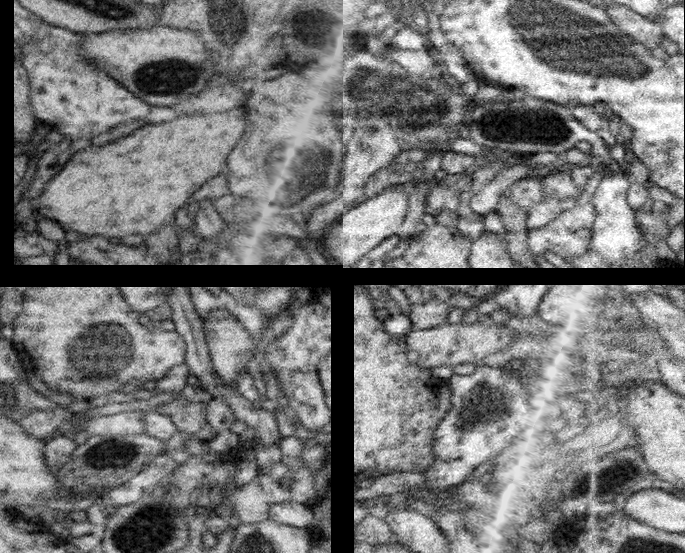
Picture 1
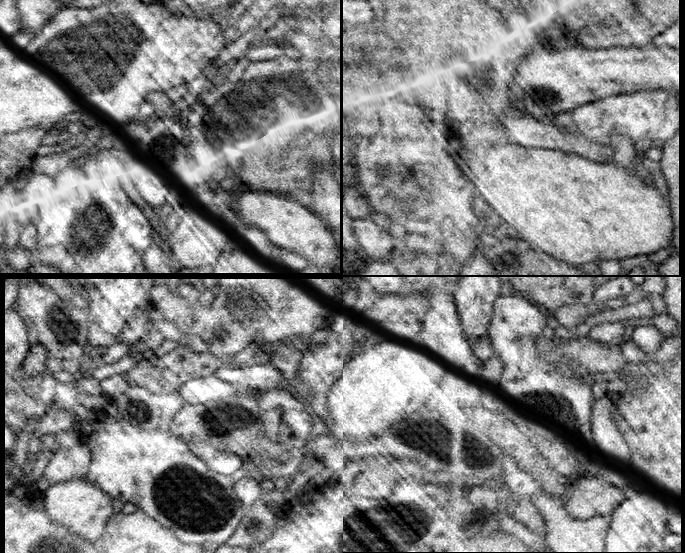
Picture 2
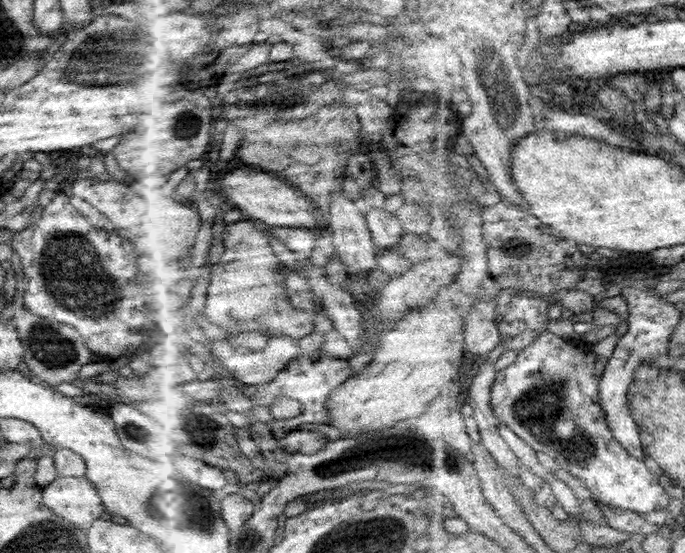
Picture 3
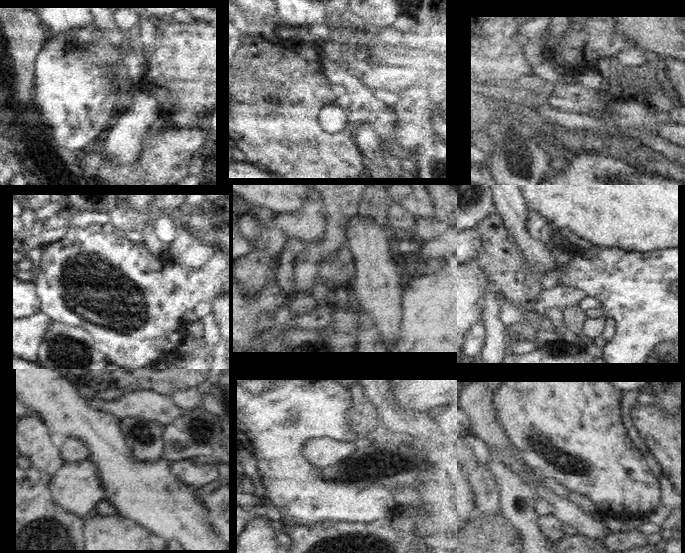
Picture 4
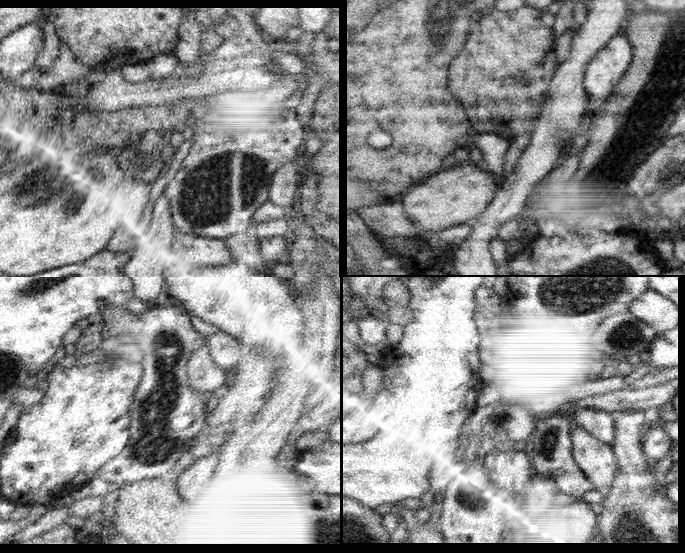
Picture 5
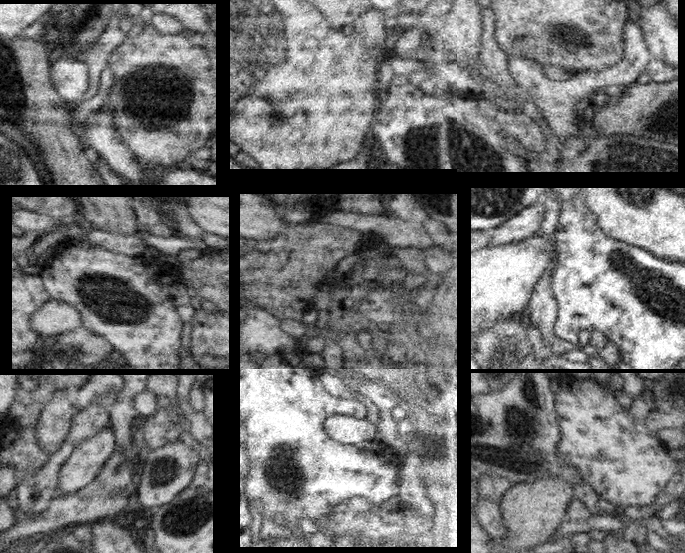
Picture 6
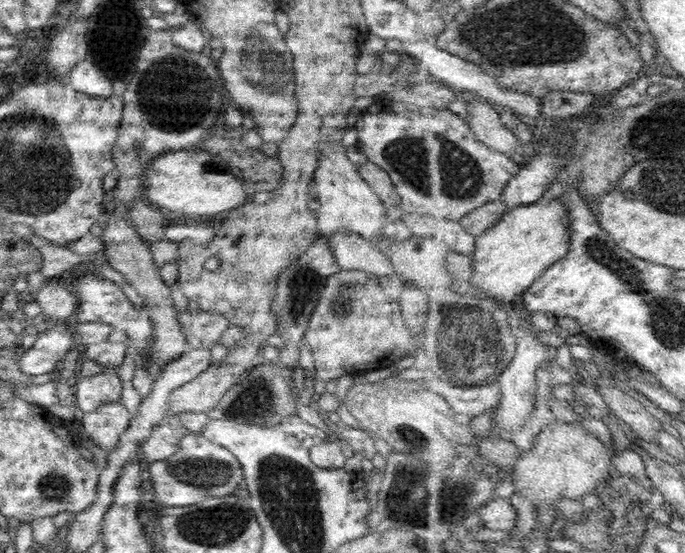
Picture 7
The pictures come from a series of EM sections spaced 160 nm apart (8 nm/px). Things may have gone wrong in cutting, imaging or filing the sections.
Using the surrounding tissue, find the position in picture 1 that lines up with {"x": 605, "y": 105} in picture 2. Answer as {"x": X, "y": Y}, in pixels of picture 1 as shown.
{"x": 92, "y": 84}

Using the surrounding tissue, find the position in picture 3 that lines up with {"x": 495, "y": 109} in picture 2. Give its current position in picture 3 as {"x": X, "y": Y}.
{"x": 499, "y": 88}

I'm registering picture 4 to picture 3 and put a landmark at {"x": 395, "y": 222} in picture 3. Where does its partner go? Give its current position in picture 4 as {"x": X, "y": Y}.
{"x": 404, "y": 208}

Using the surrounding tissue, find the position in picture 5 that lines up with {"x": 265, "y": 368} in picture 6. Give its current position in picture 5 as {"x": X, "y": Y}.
{"x": 440, "y": 365}

